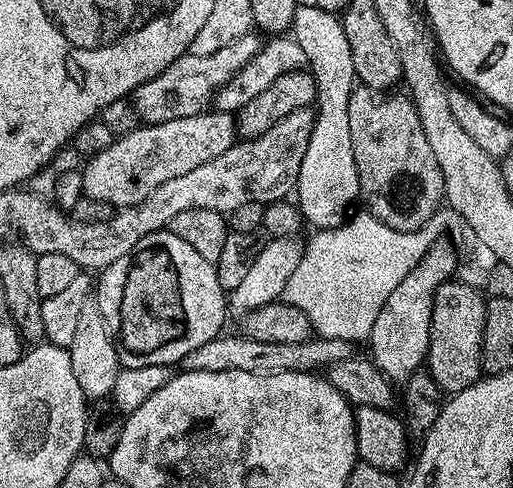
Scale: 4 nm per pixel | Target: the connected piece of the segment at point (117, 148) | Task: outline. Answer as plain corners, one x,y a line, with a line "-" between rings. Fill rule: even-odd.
213,109
212,114
208,113
166,120
153,126
144,124
119,135
110,148
87,159
88,167
82,170
85,195
117,208
133,206
146,200
158,184
166,184
166,180
174,180
174,176
182,176
198,168
198,164
222,156
226,148
238,141
238,122
231,113
223,110

